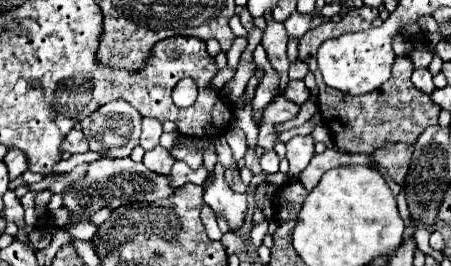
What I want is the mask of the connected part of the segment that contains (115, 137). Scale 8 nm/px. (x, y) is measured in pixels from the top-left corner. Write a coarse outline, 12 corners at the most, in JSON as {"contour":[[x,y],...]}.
{"contour":[[115,100],[83,118],[91,152],[127,158],[141,116]]}

